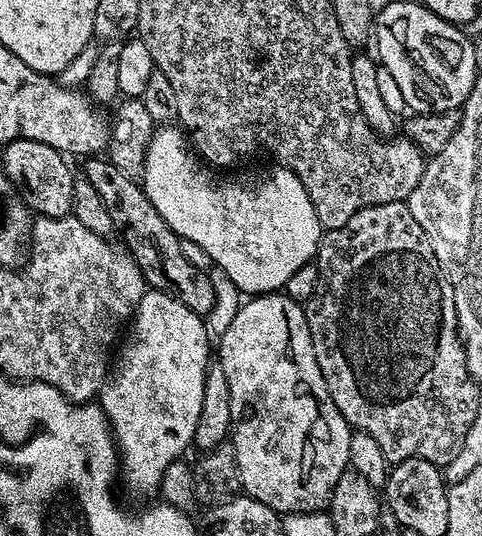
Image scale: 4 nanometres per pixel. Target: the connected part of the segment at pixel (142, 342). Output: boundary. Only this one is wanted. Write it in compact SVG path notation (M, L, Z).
M147 290L140 298L129 332L130 337L122 353L119 356L117 353L96 400L114 433L114 443L120 457L121 483L122 480L126 483L128 491L146 496L161 485L164 470L168 470L168 466L183 455L186 447L189 449L193 445L196 422L200 422L204 378L212 358L212 340L203 317L188 310L184 302L153 290Z

